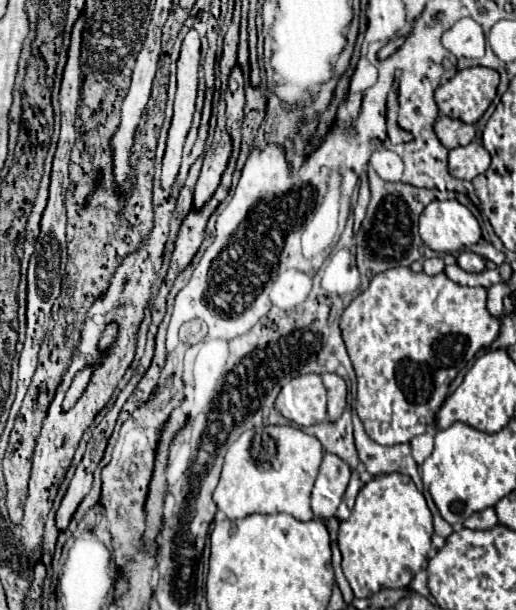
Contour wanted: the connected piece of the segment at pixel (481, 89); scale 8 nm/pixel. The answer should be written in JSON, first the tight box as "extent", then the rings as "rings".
{"extent":[435,66,497,124],"rings":[[[483,66],[465,68],[435,90],[435,102],[445,116],[475,124],[493,102],[497,84],[497,70]]]}

